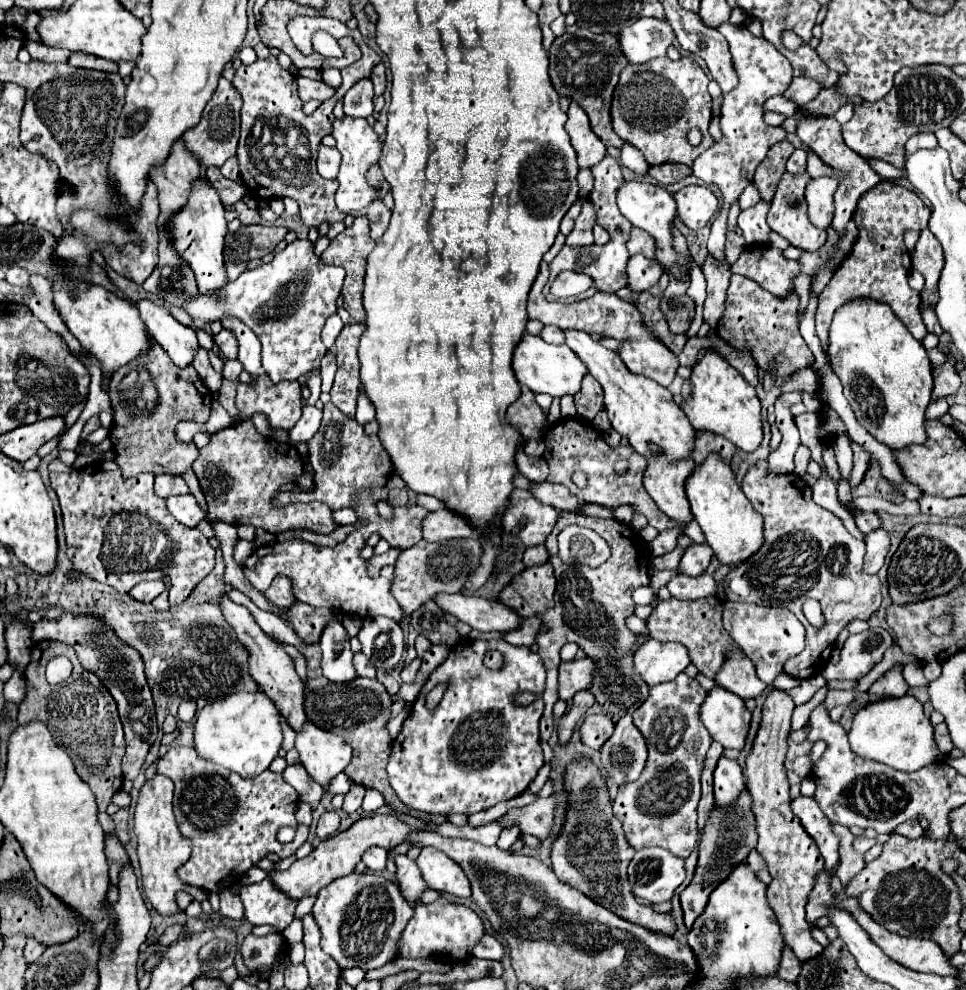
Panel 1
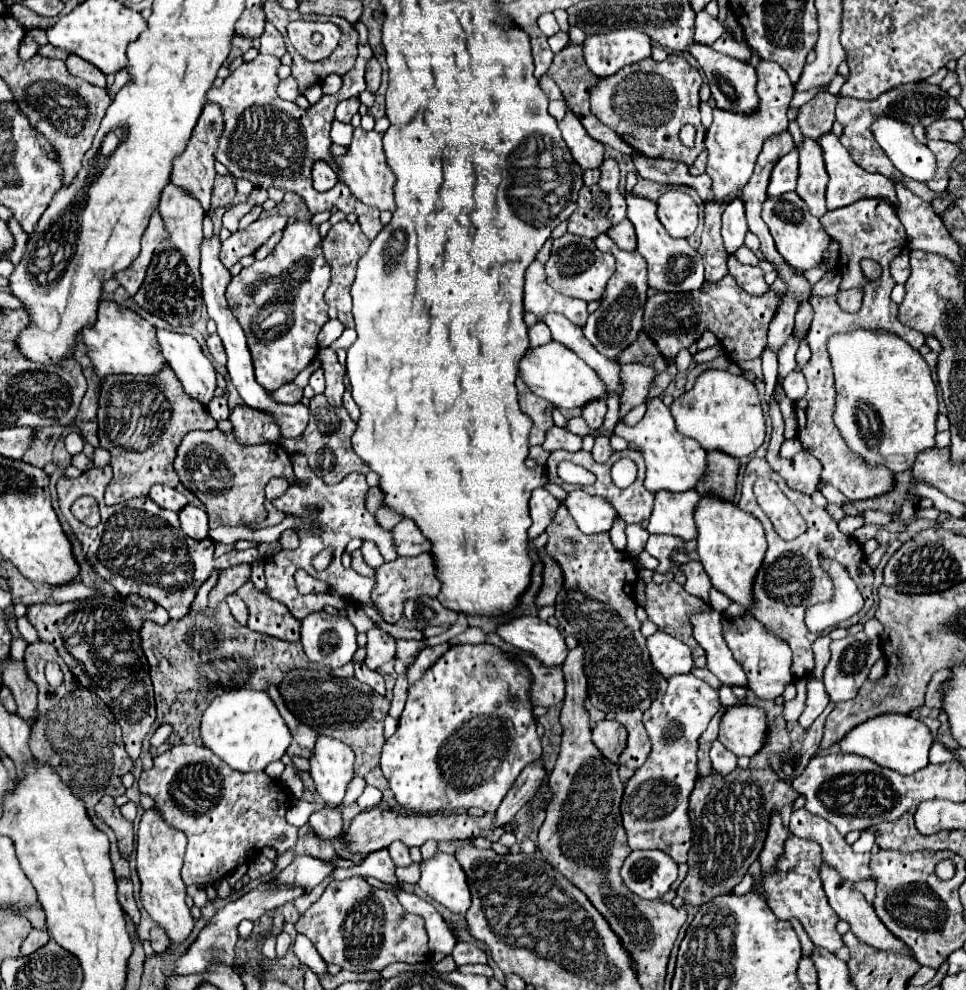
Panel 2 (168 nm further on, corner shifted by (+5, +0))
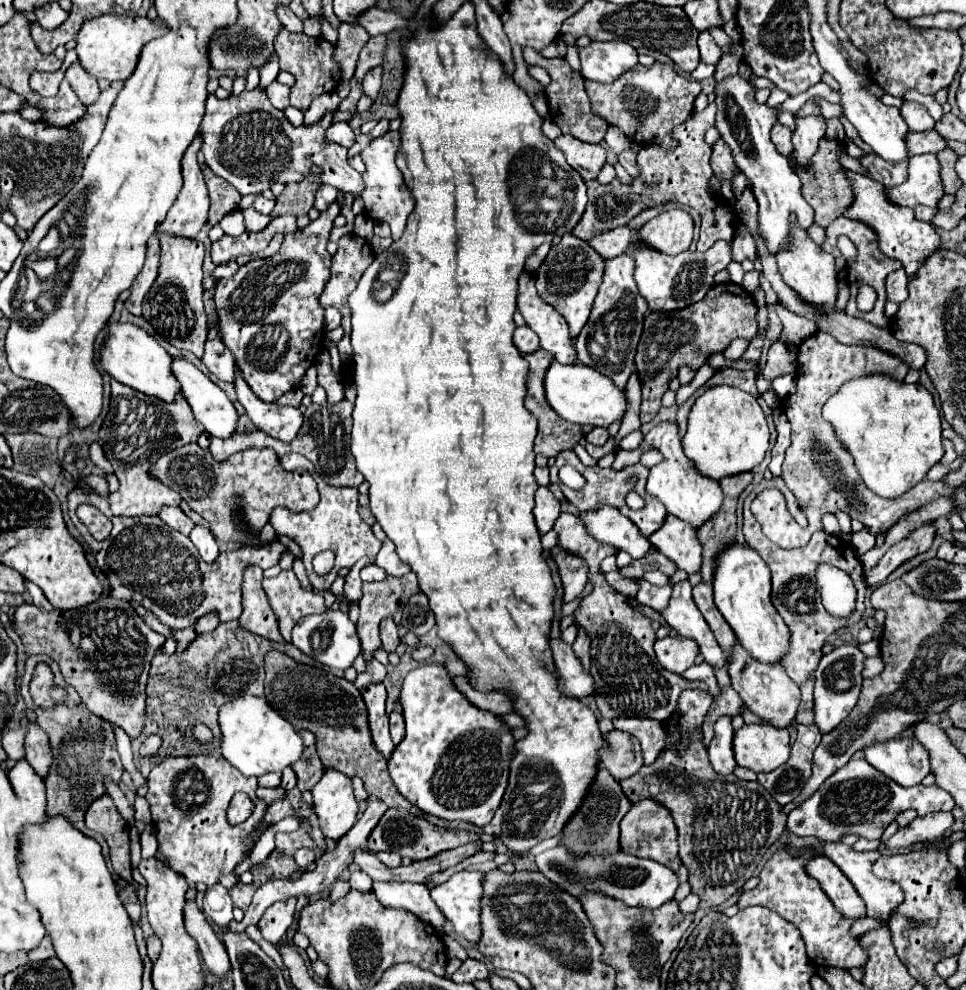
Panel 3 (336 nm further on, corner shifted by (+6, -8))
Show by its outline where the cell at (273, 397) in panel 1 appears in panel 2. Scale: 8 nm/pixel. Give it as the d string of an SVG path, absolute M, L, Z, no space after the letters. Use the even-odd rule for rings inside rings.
M236 406L230 412L230 422L234 426L234 436L240 444L278 442L282 438L274 416L266 416L266 412L258 412L250 406Z

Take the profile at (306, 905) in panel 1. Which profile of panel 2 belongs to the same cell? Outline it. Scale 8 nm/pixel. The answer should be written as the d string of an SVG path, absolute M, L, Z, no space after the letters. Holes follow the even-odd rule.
M382 848L378 852L372 852L370 856L366 856L360 866L335 869L333 876L336 880L344 880L353 876L374 876L374 878L378 878L382 882L400 886L396 874L394 874L394 862L392 862L392 858L390 858L390 854L388 854L386 848Z

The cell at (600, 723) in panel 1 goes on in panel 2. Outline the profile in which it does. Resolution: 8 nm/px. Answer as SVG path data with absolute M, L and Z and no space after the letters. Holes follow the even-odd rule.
M602 720L592 728L592 742L598 746L602 756L616 762L626 744L626 728L616 720Z

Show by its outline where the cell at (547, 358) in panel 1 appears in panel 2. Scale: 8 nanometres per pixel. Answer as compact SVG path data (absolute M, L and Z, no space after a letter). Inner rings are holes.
M548 342L538 348L528 348L518 364L518 374L536 396L540 396L564 410L580 408L590 400L602 398L606 392L606 388L604 388L602 380L598 380L596 372L590 366L586 366L586 362L582 362L572 350L568 350L566 346L562 346L558 342Z

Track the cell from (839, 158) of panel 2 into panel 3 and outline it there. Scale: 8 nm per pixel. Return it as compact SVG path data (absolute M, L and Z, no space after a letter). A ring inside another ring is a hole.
M847 172L847 176L851 180L855 200L845 210L845 216L853 218L853 220L859 220L859 222L867 224L869 228L873 228L873 232L877 232L877 242L879 242L881 252L885 252L885 256L889 256L889 258L901 260L901 264L907 272L907 278L913 280L913 276L917 276L917 270L921 268L921 264L925 264L925 260L933 252L943 248L943 242L941 242L937 230L931 224L917 220L913 216L911 208L899 208L899 206L891 204L887 200L883 184L877 184L875 180L869 180L867 176L861 176L861 174L855 174L855 172Z

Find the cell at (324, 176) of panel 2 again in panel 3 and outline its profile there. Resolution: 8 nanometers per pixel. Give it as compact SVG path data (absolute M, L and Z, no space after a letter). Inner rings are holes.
M323 184L317 194L315 194L315 208L319 212L325 212L333 202L337 200L337 188L329 186L329 184Z

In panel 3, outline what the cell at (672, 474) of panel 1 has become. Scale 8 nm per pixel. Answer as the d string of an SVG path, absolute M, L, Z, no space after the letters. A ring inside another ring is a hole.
M669 514L665 524L649 540L679 570L695 574L701 568L701 542L697 540L697 532L677 516Z

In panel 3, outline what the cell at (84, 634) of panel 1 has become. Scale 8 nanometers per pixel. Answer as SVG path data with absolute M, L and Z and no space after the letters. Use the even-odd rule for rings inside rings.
M103 596L77 610L51 612L21 604L13 614L13 628L29 656L47 654L59 664L65 682L75 688L89 712L115 722L129 738L141 734L151 658L165 644L165 636L153 632L129 602Z

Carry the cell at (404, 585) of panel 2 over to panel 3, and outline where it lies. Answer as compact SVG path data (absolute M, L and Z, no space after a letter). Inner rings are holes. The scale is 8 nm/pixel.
M413 572L401 576L401 578L385 578L383 582L369 582L369 584L363 584L363 596L359 600L359 608L361 608L361 614L359 614L359 620L357 620L357 634L359 634L359 640L361 640L361 652L363 652L363 658L365 662L371 662L373 660L373 652L377 648L381 648L381 638L379 638L379 622L387 616L391 616L393 612L397 612L407 600L409 596L417 594L419 592L419 586L417 586L417 576Z

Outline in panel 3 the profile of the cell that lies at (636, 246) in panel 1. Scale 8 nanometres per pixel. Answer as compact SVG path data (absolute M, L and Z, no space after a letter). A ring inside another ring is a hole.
M621 226L617 230L609 230L593 236L593 240L589 240L589 246L605 260L609 260L625 254L629 248L629 242L631 242L631 230L627 226Z

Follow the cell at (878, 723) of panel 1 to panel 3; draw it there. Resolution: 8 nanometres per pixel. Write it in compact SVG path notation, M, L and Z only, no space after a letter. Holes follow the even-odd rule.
M915 738L887 740L865 748L865 760L901 786L915 786L929 774L929 754Z

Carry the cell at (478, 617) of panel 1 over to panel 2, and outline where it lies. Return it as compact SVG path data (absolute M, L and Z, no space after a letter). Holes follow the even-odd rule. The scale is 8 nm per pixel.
M512 616L496 626L496 634L504 642L534 654L546 666L562 664L568 654L560 632L534 616Z

